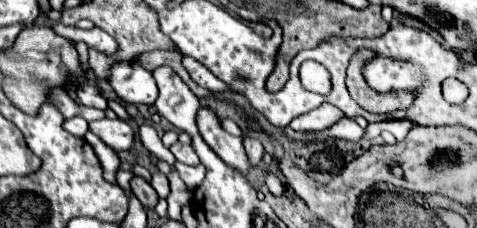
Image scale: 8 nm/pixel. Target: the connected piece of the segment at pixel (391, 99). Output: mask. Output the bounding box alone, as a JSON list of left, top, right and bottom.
[347,49,418,113]

